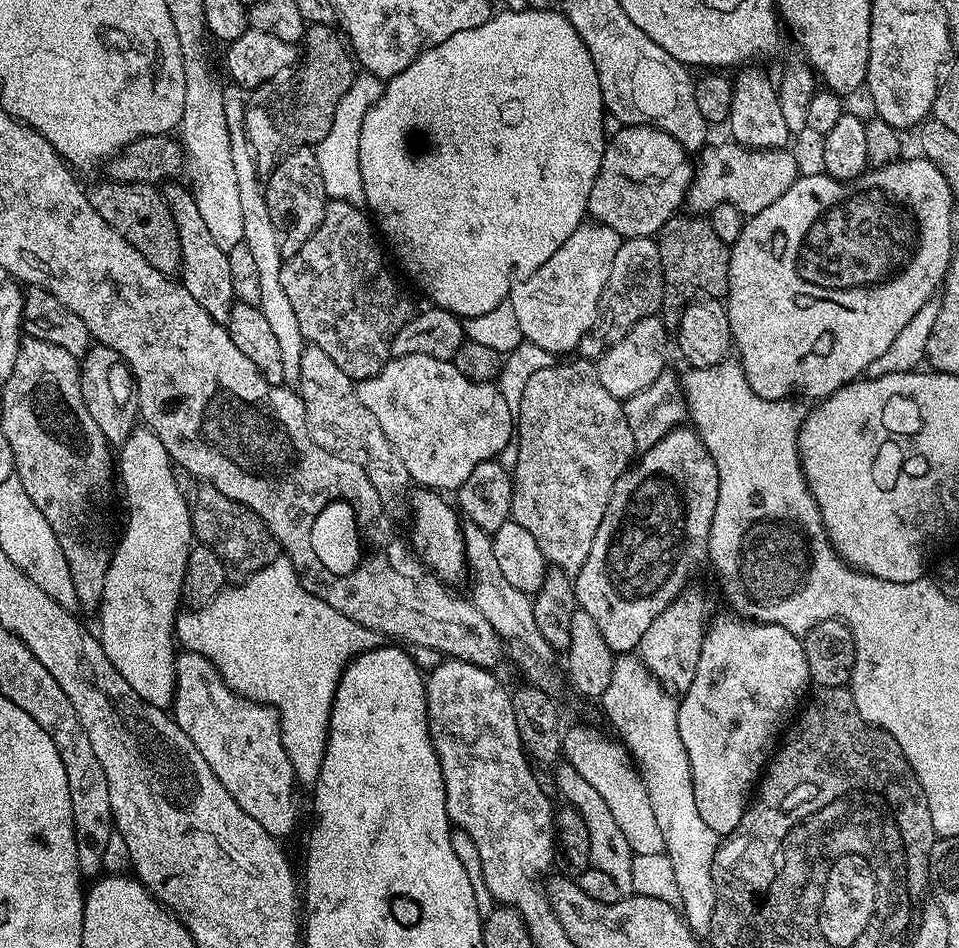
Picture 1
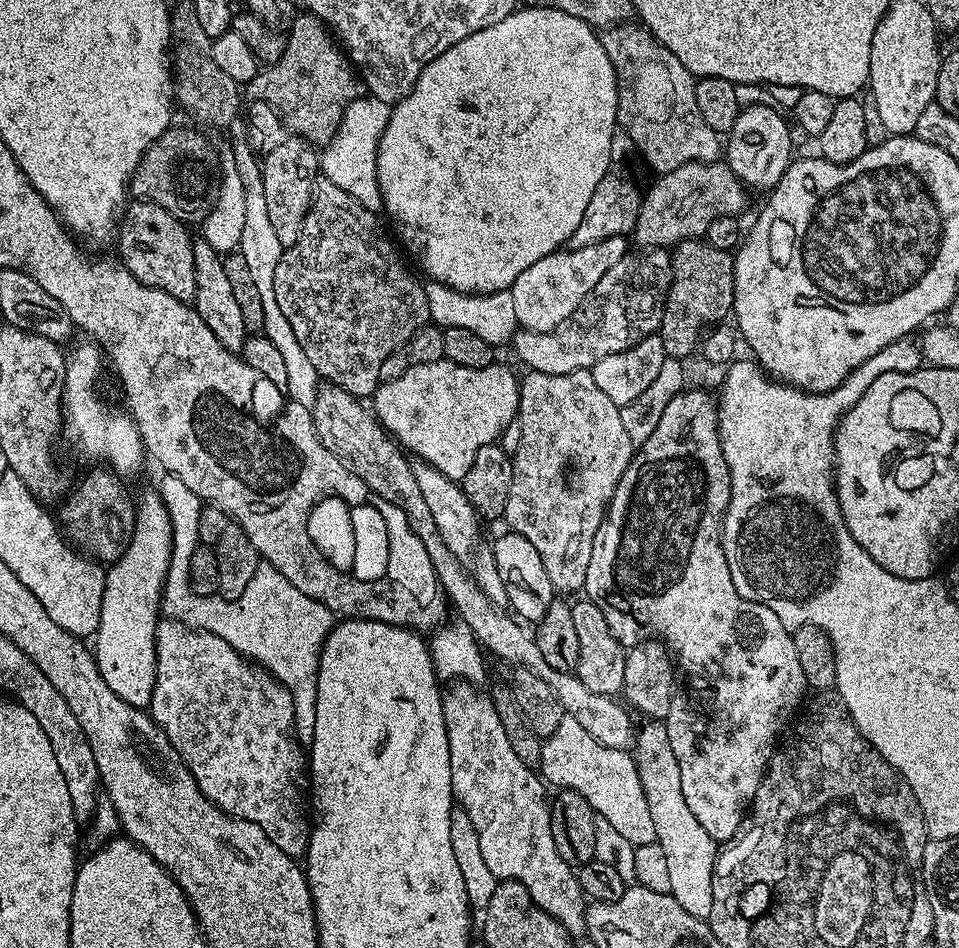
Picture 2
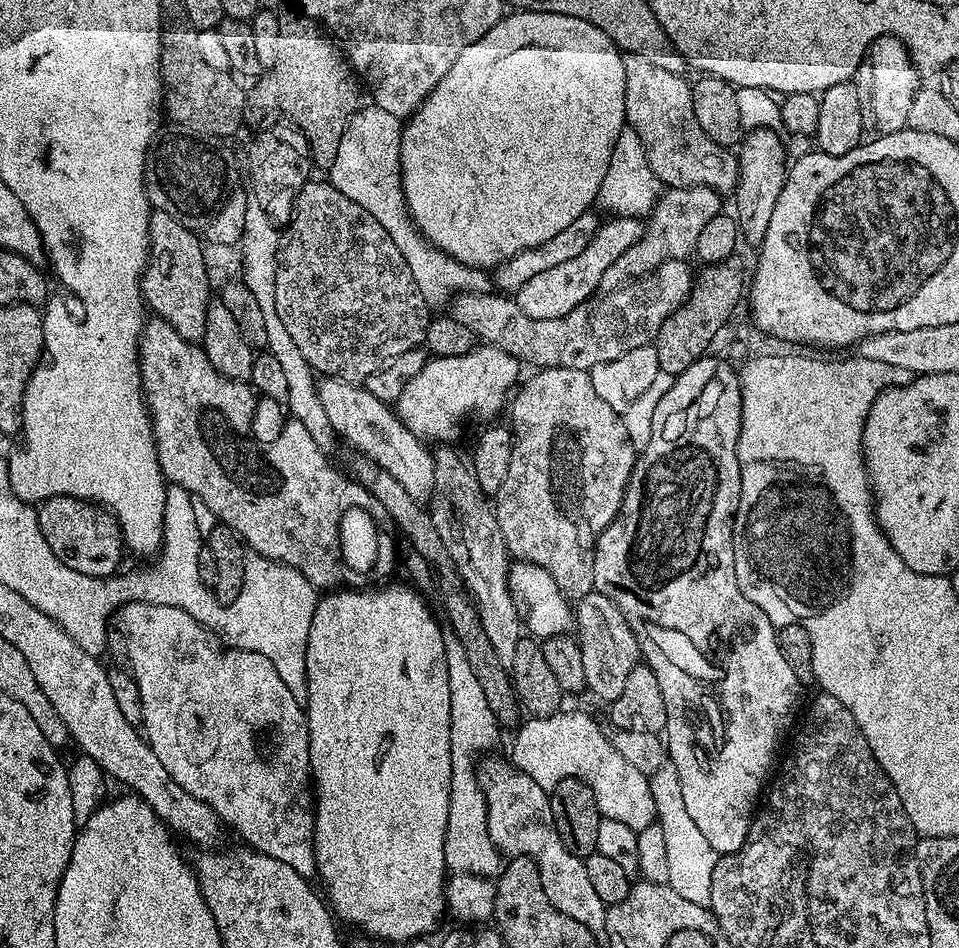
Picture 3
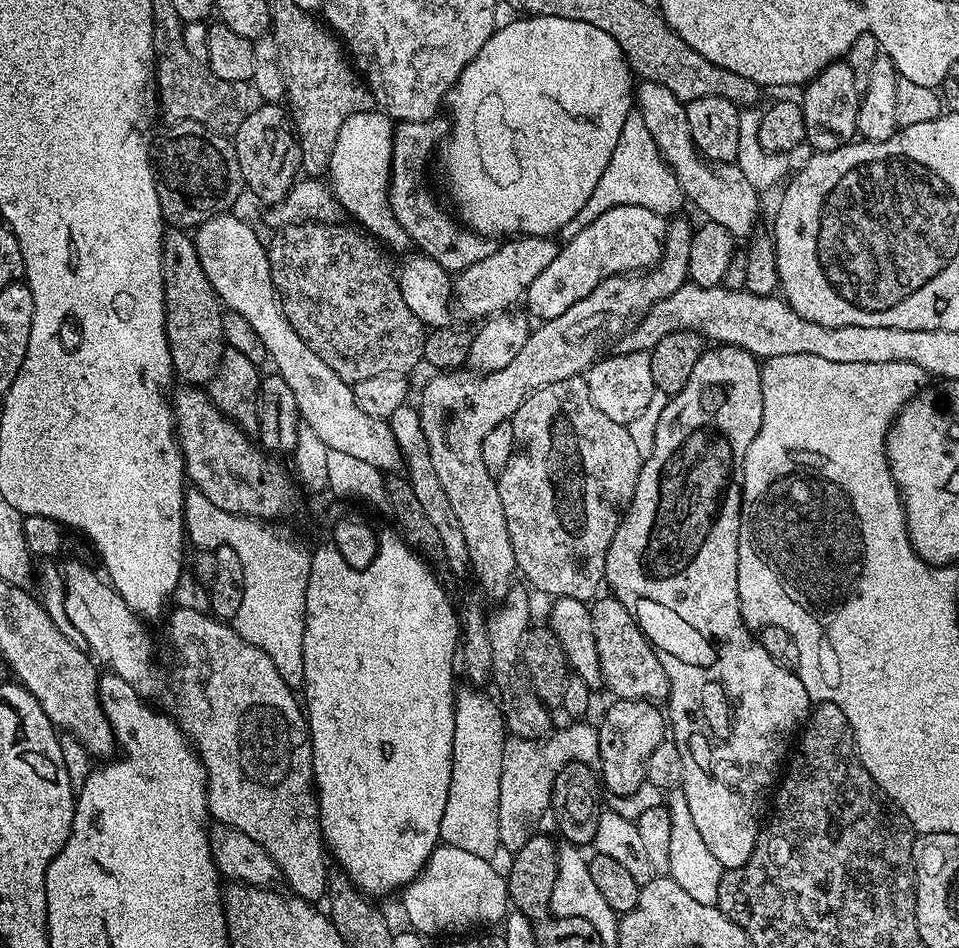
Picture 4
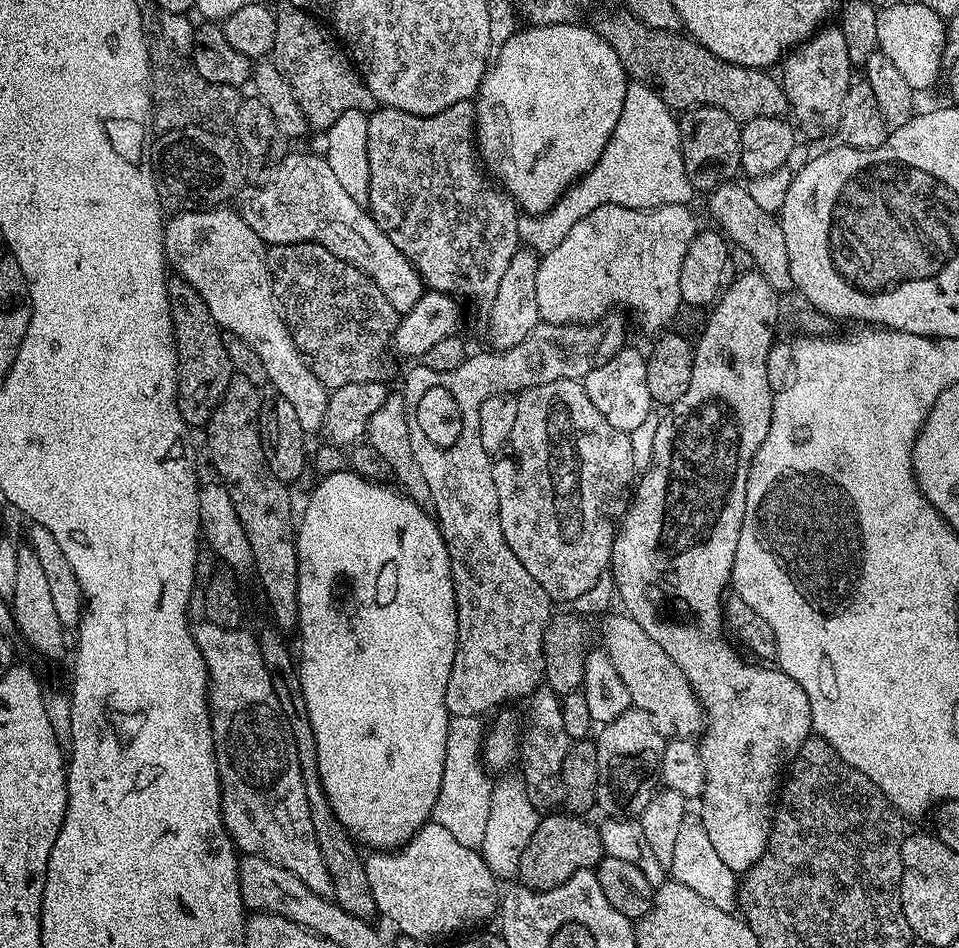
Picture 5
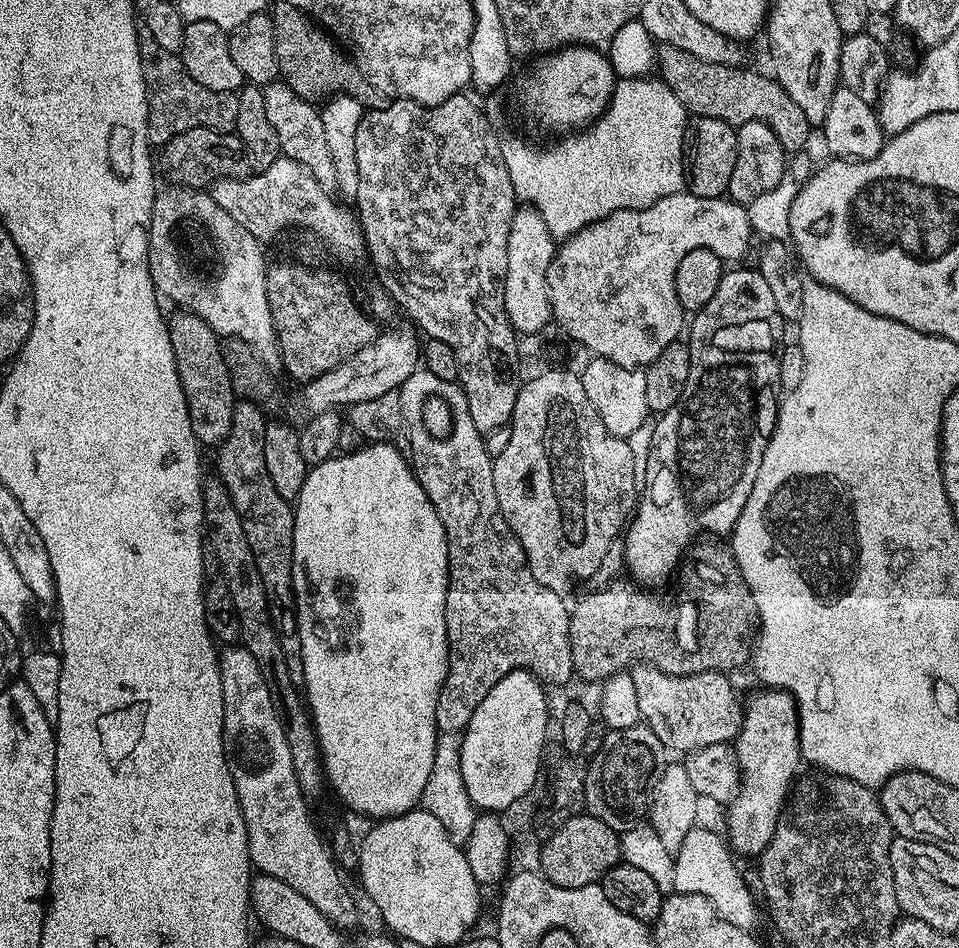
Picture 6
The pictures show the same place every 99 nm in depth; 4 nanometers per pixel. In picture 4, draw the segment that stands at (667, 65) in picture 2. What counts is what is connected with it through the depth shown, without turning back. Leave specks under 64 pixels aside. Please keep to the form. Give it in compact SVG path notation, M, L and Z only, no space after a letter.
M645 80L635 89L634 104L642 122L646 122L646 130L650 130L650 135L654 138L654 146L658 146L662 158L678 178L687 203L693 204L701 212L701 217L726 226L732 236L751 237L751 232L756 228L756 219L760 216L761 193L750 186L750 178L746 178L739 163L714 162L701 156L694 146L694 138L690 138L685 101L674 98L674 94L666 90L666 86Z

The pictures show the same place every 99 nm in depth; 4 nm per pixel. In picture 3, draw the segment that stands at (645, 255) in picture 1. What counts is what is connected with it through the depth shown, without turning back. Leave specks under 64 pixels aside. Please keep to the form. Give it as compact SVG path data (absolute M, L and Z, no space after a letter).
M667 260L650 275L615 292L593 295L562 318L530 318L508 294L465 295L451 305L450 314L462 326L474 330L477 341L506 350L521 365L533 364L531 367L536 370L573 368L588 372L602 362L614 362L614 358L622 358L629 350L655 341L662 322L682 307L692 291L694 272L688 266L683 260Z

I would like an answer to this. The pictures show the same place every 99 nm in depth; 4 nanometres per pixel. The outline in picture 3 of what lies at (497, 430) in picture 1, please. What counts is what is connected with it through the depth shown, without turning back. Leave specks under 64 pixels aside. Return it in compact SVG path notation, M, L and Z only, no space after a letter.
M491 346L474 347L471 351L462 354L458 358L438 356L429 359L428 364L422 366L422 370L418 370L418 374L414 374L414 378L404 384L402 394L396 399L394 411L401 422L414 435L419 436L421 440L425 442L431 442L431 440L448 442L451 441L448 440L452 436L451 428L459 420L464 420L467 416L472 415L496 416L503 408L505 411L506 405L509 403L510 397L521 379L521 377L519 378L520 371L522 371L522 365L519 360L513 358L510 354L506 354L506 350Z

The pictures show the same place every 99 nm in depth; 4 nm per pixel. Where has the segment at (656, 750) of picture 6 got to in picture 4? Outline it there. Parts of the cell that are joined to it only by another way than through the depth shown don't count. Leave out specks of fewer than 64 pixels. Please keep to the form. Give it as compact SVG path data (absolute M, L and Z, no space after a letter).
M617 700L604 712L604 721L598 724L600 758L598 775L603 787L616 796L628 796L646 782L644 763L666 738L666 716L650 700Z

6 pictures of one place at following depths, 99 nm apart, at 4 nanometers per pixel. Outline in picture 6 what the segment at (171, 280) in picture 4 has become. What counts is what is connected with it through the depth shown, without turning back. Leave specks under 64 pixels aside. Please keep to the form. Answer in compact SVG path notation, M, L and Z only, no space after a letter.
M183 310L173 311L173 316L167 317L170 346L174 346L174 358L178 366L178 378L182 382L182 390L186 394L186 406L190 414L190 426L194 430L197 442L202 446L218 446L230 434L230 418L234 418L234 406L238 403L236 391L230 382L230 370L226 370L226 362L222 358L220 349L221 337L202 318L193 312Z

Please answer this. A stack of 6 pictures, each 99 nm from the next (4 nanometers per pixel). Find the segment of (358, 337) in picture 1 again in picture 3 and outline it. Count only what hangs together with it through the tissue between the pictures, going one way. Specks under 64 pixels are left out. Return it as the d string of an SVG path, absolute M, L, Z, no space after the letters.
M309 179L308 183L302 186L296 199L296 210L283 229L285 232L284 236L282 232L280 240L280 253L276 256L278 270L274 282L274 302L278 306L278 318L282 318L282 326L286 326L286 334L294 338L298 350L302 350L302 358L306 358L312 369L325 377L345 380L348 384L360 386L366 378L370 378L370 374L374 374L385 364L398 358L398 354L406 354L408 350L414 350L424 344L430 309L426 298L422 298L422 290L418 290L418 282L414 282L414 274L410 274L408 260L402 258L402 250L394 246L394 238L386 234L385 228L374 219L374 214L370 214L370 210L362 210L358 202L350 202L350 198L346 198L346 194L342 194L342 190L335 188L327 179L316 179Z

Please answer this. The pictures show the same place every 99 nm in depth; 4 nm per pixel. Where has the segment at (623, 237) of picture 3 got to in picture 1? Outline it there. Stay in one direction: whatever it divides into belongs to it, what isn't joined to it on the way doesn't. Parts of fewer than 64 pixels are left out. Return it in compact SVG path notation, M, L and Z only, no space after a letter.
M595 222L580 224L554 250L554 254L534 274L523 277L519 282L513 283L510 293L510 302L514 306L514 314L518 317L518 326L522 326L522 334L525 341L534 346L542 346L542 350L553 354L560 352L572 353L579 349L582 338L596 327L600 315L600 295L606 286L606 278L610 278L610 266L614 266L614 254L618 254L622 243L622 237L610 226L602 226Z

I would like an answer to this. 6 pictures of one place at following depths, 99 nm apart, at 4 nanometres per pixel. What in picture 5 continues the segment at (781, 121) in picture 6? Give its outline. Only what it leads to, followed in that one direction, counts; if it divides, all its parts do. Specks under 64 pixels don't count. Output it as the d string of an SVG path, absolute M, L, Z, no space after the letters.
M627 10L602 13L594 21L594 27L603 40L610 42L610 46L614 46L614 54L618 54L629 77L641 84L649 84L673 110L691 110L702 106L714 106L718 110L726 110L726 114L730 114L730 118L741 122L754 118L787 117L789 115L790 109L784 93L784 85L777 77L775 80L771 76L773 74L771 71L747 68L726 62L722 58L710 54L710 50L706 50L696 43L691 36L681 34L679 31L654 30L650 26L646 26L646 22L639 20L634 13Z

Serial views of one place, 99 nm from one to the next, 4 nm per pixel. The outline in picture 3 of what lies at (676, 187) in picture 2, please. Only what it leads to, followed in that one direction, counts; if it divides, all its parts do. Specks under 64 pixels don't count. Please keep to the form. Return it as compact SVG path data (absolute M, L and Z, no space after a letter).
M697 184L661 191L660 201L654 206L652 215L647 217L642 238L630 250L626 250L626 254L621 254L618 262L607 268L606 274L602 274L600 288L604 292L615 292L617 288L622 288L633 280L650 275L667 260L687 261L696 251L698 234L706 227L706 222L721 215L720 200L721 193Z

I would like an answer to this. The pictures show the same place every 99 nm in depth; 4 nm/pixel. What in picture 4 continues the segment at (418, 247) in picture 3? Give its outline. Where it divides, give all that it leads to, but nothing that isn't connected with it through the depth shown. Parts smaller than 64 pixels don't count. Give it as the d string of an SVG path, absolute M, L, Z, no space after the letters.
M373 110L362 114L350 114L338 130L338 142L334 142L334 154L330 154L328 172L330 187L337 205L353 216L355 223L377 241L392 248L409 247L406 230L392 217L388 201L388 179L392 169L392 133L394 121L384 112Z

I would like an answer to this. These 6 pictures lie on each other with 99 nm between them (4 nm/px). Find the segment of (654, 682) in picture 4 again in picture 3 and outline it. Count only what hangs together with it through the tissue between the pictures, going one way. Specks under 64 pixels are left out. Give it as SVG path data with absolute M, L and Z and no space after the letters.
M593 590L575 601L574 626L582 650L582 670L586 674L587 691L607 698L620 696L630 670L634 670L634 666L642 660L641 641L633 632L628 617L618 610L618 606L614 606L614 602L610 602L610 598L606 598L606 594Z

